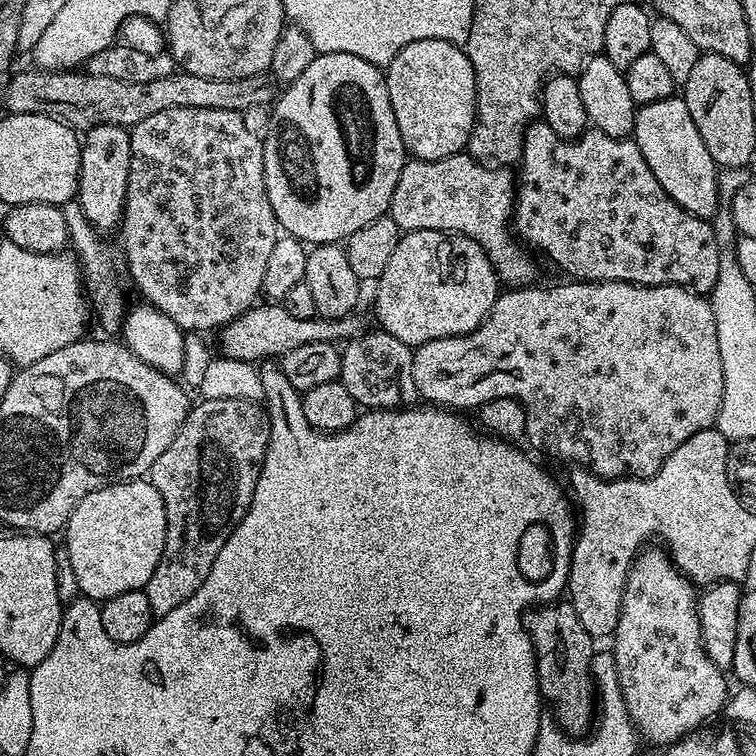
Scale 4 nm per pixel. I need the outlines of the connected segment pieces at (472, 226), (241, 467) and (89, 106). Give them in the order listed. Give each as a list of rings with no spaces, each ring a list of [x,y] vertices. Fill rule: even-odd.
[[[467,154],[441,160],[409,159],[402,174],[398,174],[398,186],[394,186],[392,221],[404,232],[438,230],[470,238],[478,242],[486,258],[490,258],[501,285],[535,285],[537,257],[517,239],[510,227],[517,181],[513,173],[511,176],[508,172],[511,171],[507,167],[492,167]]]
[[[238,398],[201,399],[199,403],[197,408],[195,405],[189,411],[174,442],[158,454],[158,462],[154,462],[150,473],[150,482],[158,494],[162,494],[162,502],[166,506],[166,542],[162,558],[154,574],[150,574],[150,582],[142,589],[146,598],[150,598],[150,610],[156,618],[170,614],[174,606],[182,606],[182,602],[186,602],[186,598],[206,582],[206,574],[210,574],[210,566],[214,566],[218,550],[222,550],[226,538],[230,538],[238,522],[242,522],[250,506],[270,442],[270,418],[263,403]]]
[[[31,70],[17,71],[3,89],[4,104],[12,114],[42,114],[62,122],[73,130],[97,128],[103,124],[116,124],[131,130],[142,118],[162,114],[171,108],[205,108],[230,110],[248,114],[251,108],[271,105],[277,99],[277,89],[271,75],[259,72],[250,78],[202,78],[183,70],[170,73],[154,82],[122,82],[86,70]]]

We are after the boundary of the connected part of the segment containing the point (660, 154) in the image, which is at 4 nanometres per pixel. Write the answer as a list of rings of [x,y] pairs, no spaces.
[[[679,95],[639,105],[632,136],[638,150],[642,150],[642,158],[646,158],[646,166],[650,166],[650,174],[658,178],[658,186],[662,186],[678,206],[701,218],[715,217],[716,203],[722,200],[718,166],[714,158],[710,158],[710,150],[706,142],[702,142],[702,134],[698,134],[698,126],[694,126],[694,118],[690,118],[690,110]]]

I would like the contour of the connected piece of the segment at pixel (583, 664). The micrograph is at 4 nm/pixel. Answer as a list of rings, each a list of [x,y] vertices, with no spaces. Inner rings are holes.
[[[549,602],[537,607],[526,620],[536,651],[536,677],[541,697],[552,707],[551,719],[570,736],[583,737],[598,716],[598,693],[592,679],[594,637],[578,622],[571,602]]]

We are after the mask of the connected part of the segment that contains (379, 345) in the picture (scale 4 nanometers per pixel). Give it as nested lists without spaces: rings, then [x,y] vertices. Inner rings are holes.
[[[376,328],[351,337],[341,349],[340,384],[346,387],[356,404],[366,410],[399,408],[417,401],[413,378],[413,347]]]

